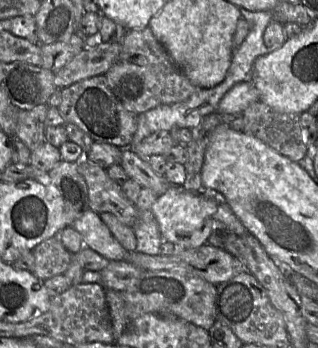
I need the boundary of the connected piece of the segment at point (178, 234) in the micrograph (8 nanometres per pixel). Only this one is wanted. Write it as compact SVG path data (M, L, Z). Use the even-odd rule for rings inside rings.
M171 187L153 205L152 212L164 241L171 242L176 248L193 249L207 244L215 231L214 215L220 196L207 192L191 191L184 187Z

